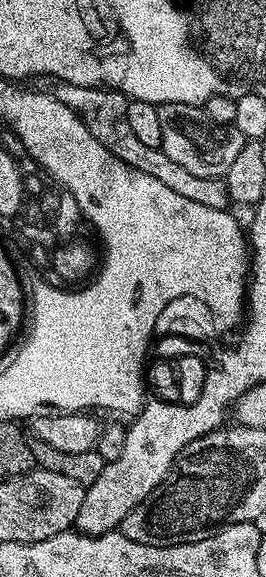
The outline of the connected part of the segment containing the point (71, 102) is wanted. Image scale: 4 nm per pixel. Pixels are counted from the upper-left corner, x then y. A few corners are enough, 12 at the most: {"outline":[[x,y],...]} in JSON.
{"outline":[[55,81],[53,96],[117,159],[201,207],[226,180],[193,175],[129,127],[129,98]]}

